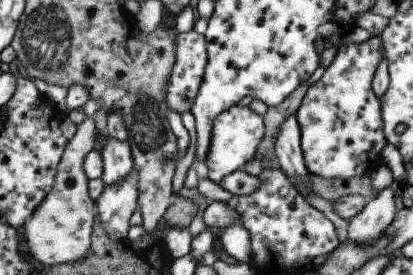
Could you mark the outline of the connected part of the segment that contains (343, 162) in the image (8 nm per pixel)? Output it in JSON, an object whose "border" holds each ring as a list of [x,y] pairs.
{"border":[[[379,35],[361,42],[338,45],[336,53],[321,78],[308,86],[294,114],[300,130],[300,147],[307,172],[324,179],[349,179],[369,175],[382,163],[381,152],[387,143],[383,136],[380,102],[371,88],[377,64],[383,60],[383,44]]]}

